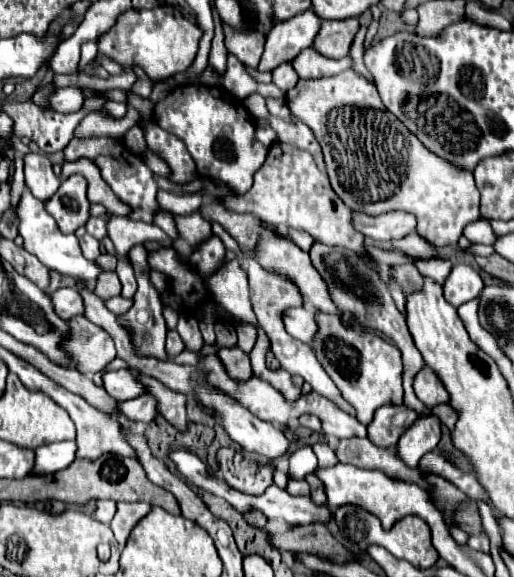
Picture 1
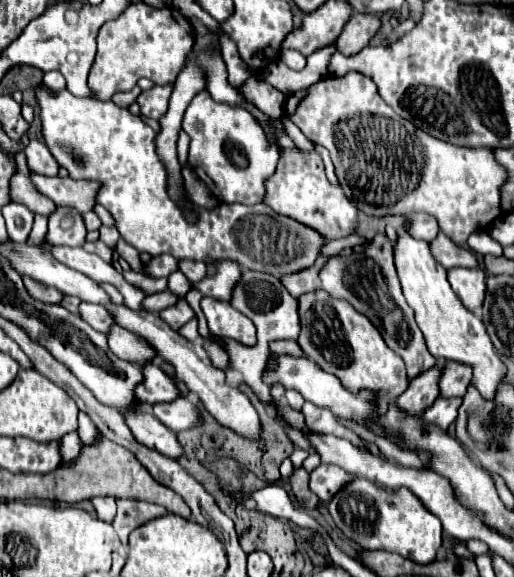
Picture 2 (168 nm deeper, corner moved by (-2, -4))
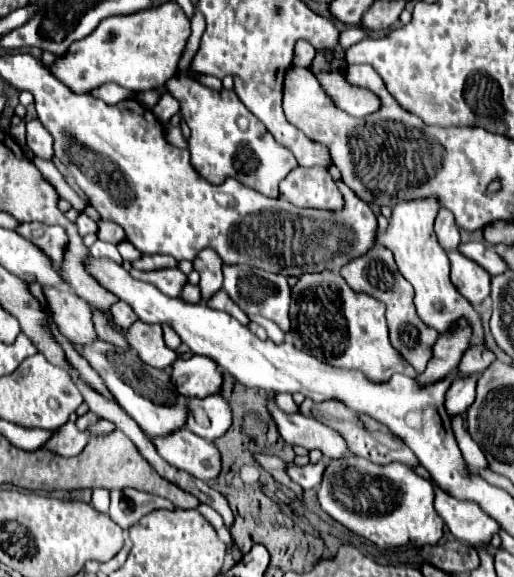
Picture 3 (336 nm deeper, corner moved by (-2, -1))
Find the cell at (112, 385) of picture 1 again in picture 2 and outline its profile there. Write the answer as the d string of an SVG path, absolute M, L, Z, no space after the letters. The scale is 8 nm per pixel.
M152 362L142 368L144 380L134 388L136 400L140 404L156 404L156 402L172 402L178 398L178 390L174 382Z

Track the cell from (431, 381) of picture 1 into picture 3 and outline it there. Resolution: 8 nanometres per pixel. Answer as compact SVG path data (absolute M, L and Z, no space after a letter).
M472 345L472 347L464 353L464 357L462 357L460 365L458 365L460 375L482 373L494 359L496 359L494 353L492 353L486 345Z

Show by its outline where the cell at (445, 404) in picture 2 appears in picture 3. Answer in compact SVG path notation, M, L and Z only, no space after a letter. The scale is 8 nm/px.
M462 375L460 379L456 379L456 383L452 383L452 387L448 389L450 415L460 415L474 403L476 381L478 381L478 375Z

